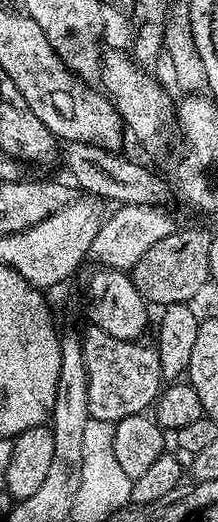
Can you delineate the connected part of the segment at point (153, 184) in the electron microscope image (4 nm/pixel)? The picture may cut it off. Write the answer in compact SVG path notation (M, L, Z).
M69 142L62 147L61 162L67 165L71 173L70 181L74 183L83 194L104 203L115 202L119 206L159 206L169 195L168 183L157 175L151 174L147 166L134 162L131 158L119 158L118 153L112 150L97 148L84 142Z

